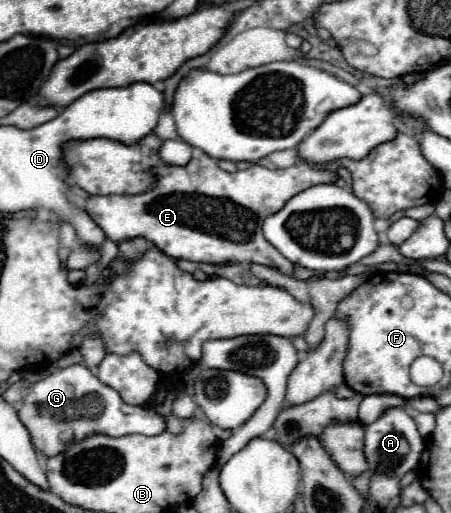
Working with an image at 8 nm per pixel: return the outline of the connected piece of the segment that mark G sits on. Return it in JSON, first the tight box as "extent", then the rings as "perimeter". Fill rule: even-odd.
{"extent":[17,365,167,457],"perimeter":[[[71,365],[31,385],[17,415],[27,427],[35,449],[45,457],[59,455],[69,447],[69,443],[77,443],[89,435],[159,435],[167,429],[165,417],[153,407],[127,405],[113,387],[101,383],[85,365]]]}

